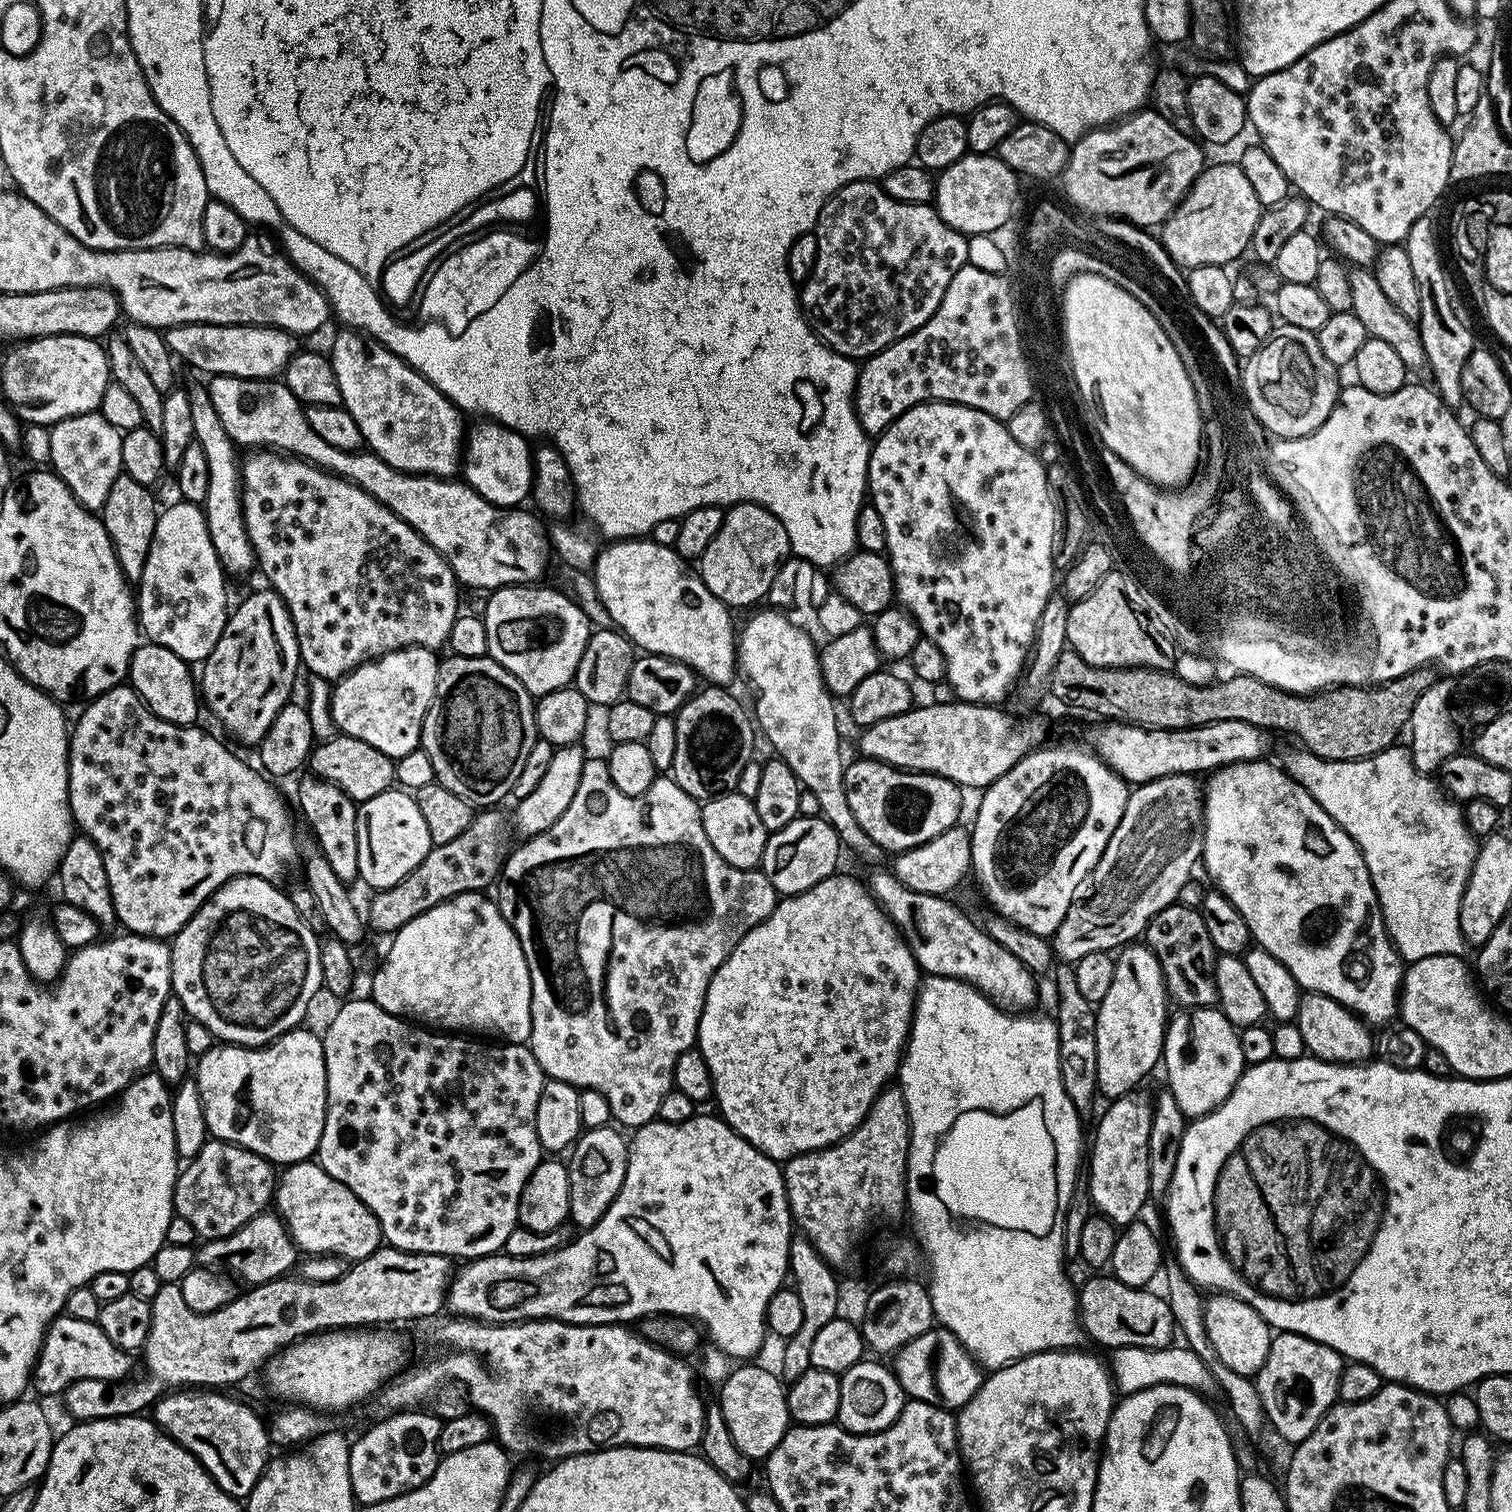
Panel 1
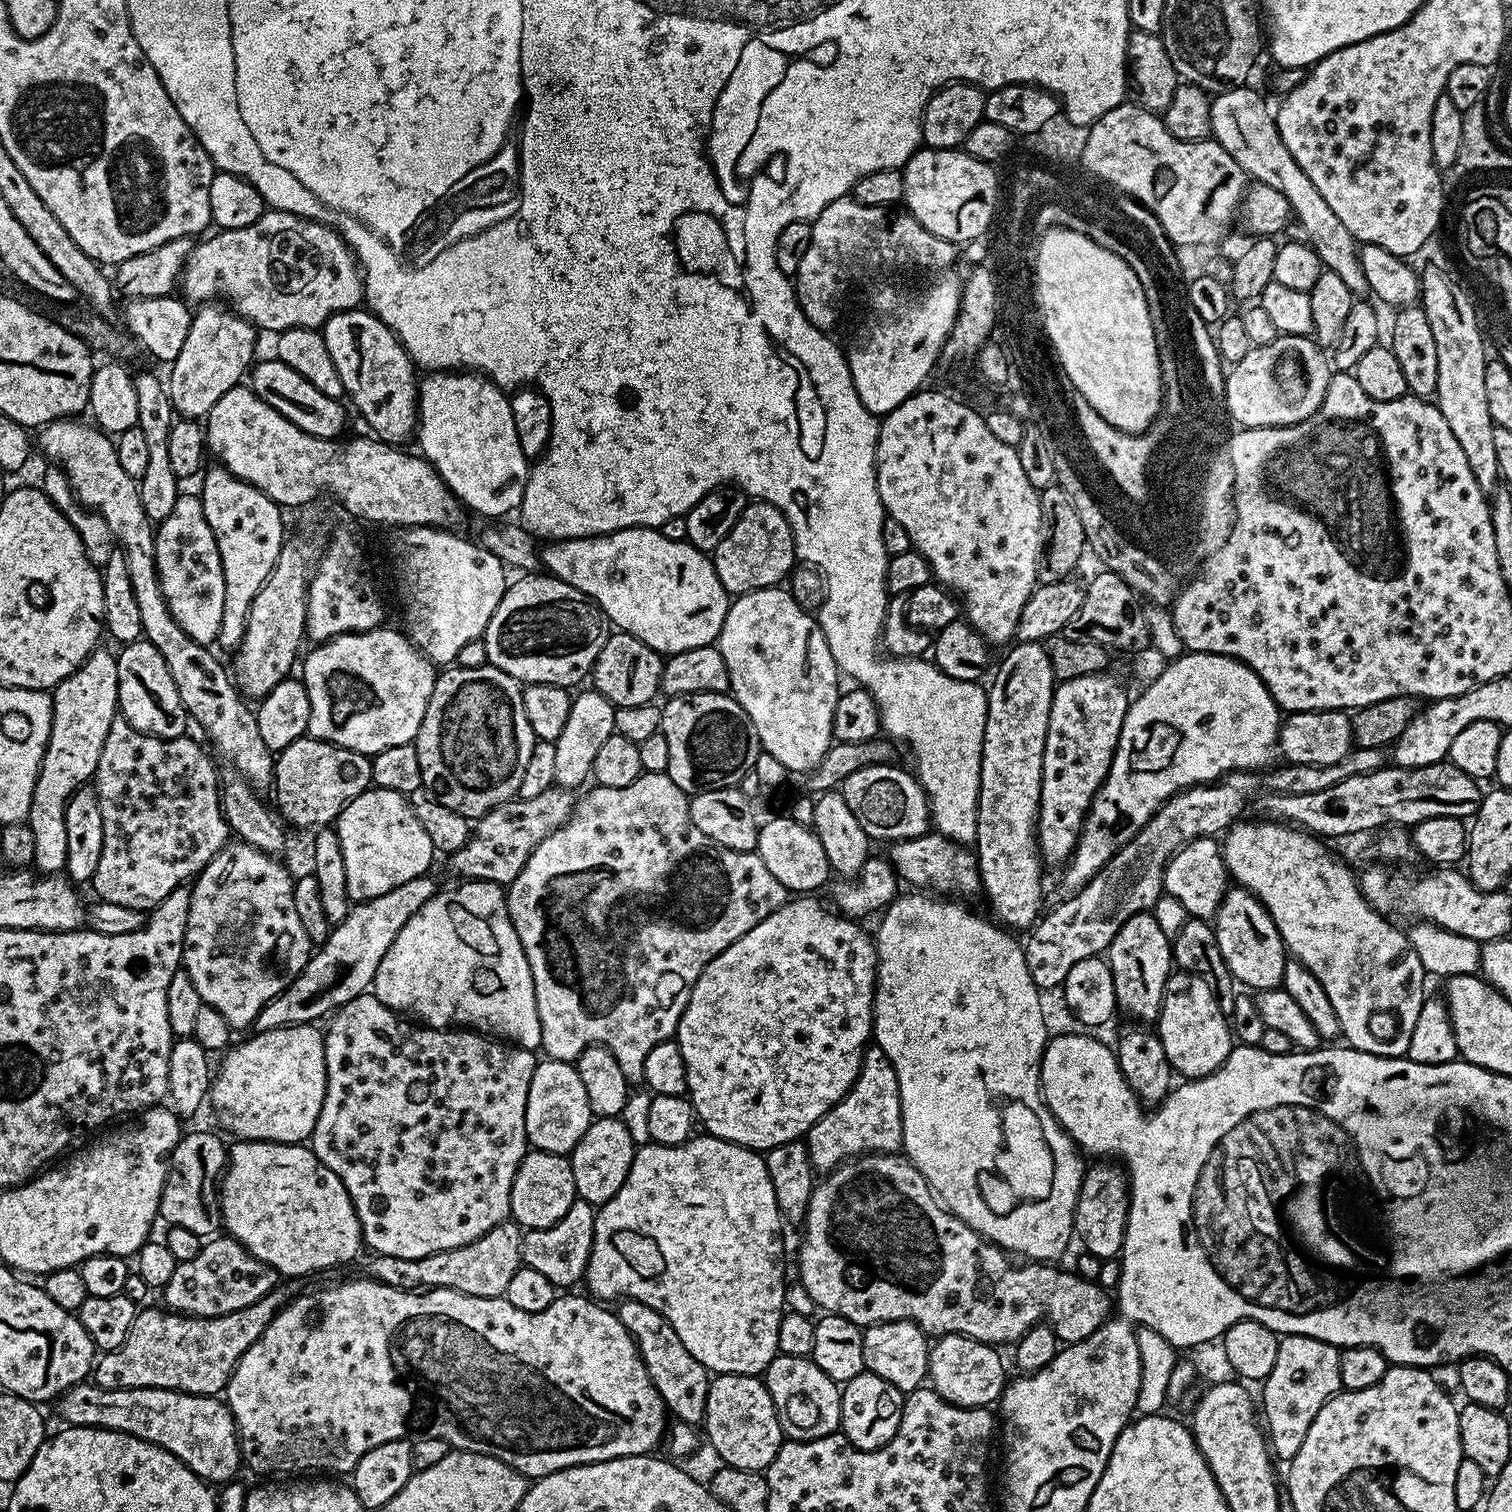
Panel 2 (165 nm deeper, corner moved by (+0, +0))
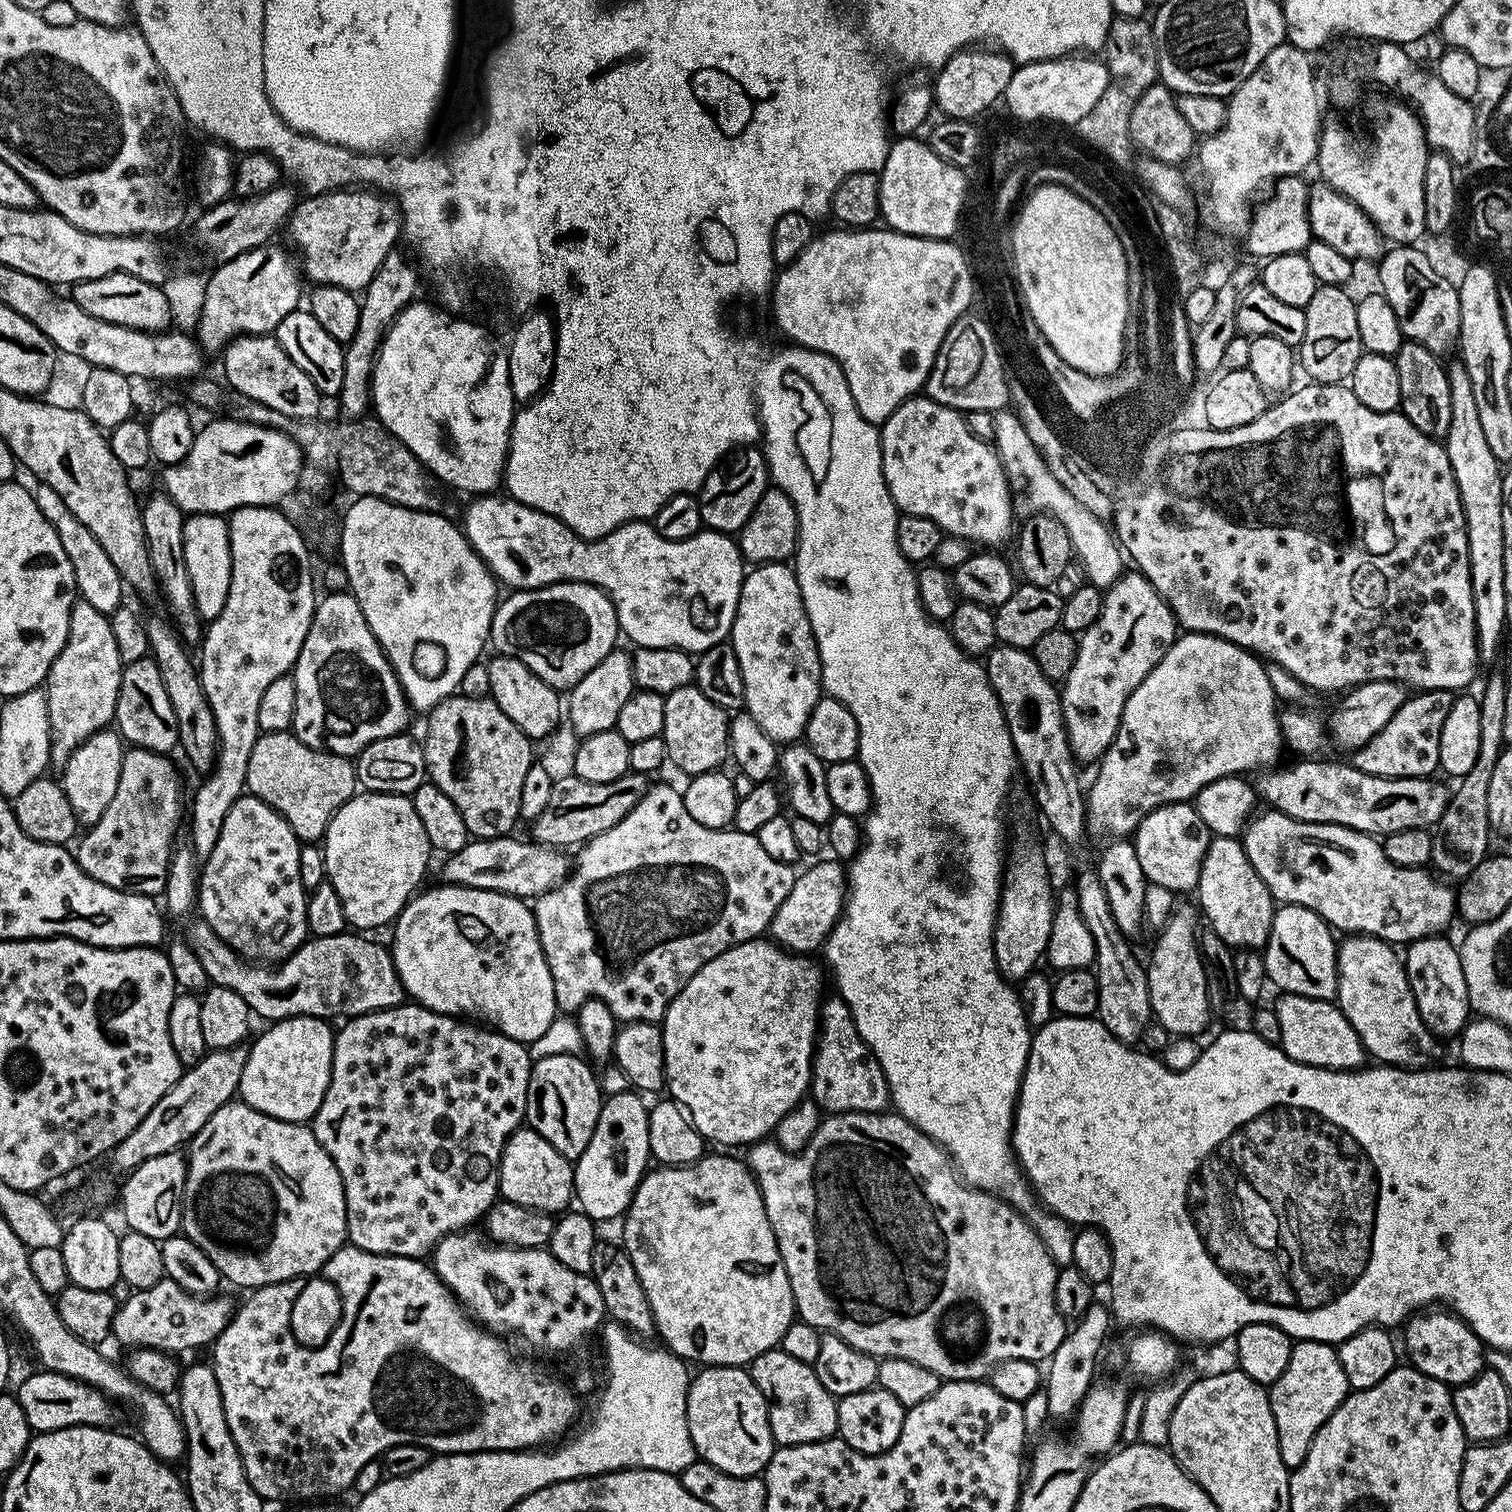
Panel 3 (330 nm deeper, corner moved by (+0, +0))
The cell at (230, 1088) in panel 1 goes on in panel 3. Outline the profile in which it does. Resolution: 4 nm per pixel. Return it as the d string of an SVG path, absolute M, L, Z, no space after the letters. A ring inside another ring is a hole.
M292 1016L288 1020L277 1020L256 1041L251 1041L246 1066L242 1070L239 1099L267 1116L286 1122L302 1124L311 1121L328 1089L332 1073L332 1041L334 1028L327 1019L318 1016Z

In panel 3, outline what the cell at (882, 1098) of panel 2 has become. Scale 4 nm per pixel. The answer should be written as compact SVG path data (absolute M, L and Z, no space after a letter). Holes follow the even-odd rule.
M839 995L825 999L820 1005L820 1027L816 1038L816 1050L812 1057L812 1083L810 1085L811 1099L825 1113L837 1112L883 1112L889 1107L890 1097L886 1074L882 1074L882 1066L878 1058L868 1049L868 1044L858 1034L858 1026L854 1022L854 1014L848 1009L845 1000Z

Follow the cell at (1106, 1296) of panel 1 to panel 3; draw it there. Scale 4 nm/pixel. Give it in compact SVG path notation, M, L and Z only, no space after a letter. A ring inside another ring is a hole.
M885 1110L883 1112L837 1112L835 1114L828 1114L821 1119L818 1130L814 1130L810 1142L806 1142L806 1146L801 1152L784 1152L774 1142L757 1142L751 1145L751 1147L747 1149L747 1152L746 1163L749 1170L752 1171L752 1177L756 1179L758 1190L762 1194L766 1218L770 1218L770 1226L776 1235L778 1250L782 1254L782 1262L786 1266L786 1274L790 1278L792 1301L796 1304L795 1315L810 1326L819 1328L821 1333L829 1332L830 1334L834 1334L838 1338L842 1338L842 1342L854 1346L854 1350L862 1350L866 1354L870 1354L877 1358L914 1362L918 1366L922 1366L926 1370L938 1374L941 1381L984 1380L985 1378L991 1377L992 1369L995 1368L996 1365L1006 1362L1007 1360L1044 1362L1055 1354L1055 1351L1058 1350L1058 1346L1064 1341L1066 1335L1066 1321L1054 1302L1054 1282L1056 1281L1058 1264L1057 1261L1052 1259L1052 1254L1046 1250L1046 1246L1042 1242L1040 1235L1036 1232L1036 1229L1028 1223L1025 1213L1017 1212L1016 1209L1011 1208L1005 1200L1000 1199L999 1196L992 1195L991 1192L983 1192L980 1188L973 1188L965 1184L964 1181L960 1179L948 1153L945 1152L939 1144L935 1144L925 1132L914 1127L905 1116L901 1116L892 1110Z

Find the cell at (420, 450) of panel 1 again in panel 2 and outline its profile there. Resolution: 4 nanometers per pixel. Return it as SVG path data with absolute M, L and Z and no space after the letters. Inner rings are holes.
M367 310L334 314L322 331L326 350L330 350L334 370L338 370L338 378L342 378L347 399L352 399L361 418L373 428L375 439L393 446L403 445L403 440L418 428L418 375L400 339L374 312Z

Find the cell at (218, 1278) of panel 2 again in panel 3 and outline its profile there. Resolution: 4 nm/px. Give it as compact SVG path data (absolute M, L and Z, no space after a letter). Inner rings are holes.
M167 1278L154 1286L133 1291L132 1297L116 1309L111 1335L128 1350L153 1348L159 1352L181 1354L191 1348L211 1345L226 1330L232 1320L234 1304L221 1294L211 1298L192 1296L178 1286L178 1282Z

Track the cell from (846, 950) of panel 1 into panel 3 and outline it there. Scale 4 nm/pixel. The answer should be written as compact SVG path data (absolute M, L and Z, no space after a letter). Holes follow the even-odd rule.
M757 938L754 940L747 940L741 944L736 944L730 950L726 950L722 954L718 954L718 958L714 958L710 962L706 962L702 966L702 970L698 970L698 974L694 974L694 978L690 978L690 982L686 982L686 986L677 994L677 996L668 1003L668 1009L662 1021L662 1042L664 1043L664 1083L666 1085L666 1092L671 1099L675 1100L681 1108L688 1114L688 1119L691 1120L692 1125L697 1128L700 1135L704 1137L705 1141L716 1144L744 1144L743 1146L751 1146L757 1142L763 1141L765 1138L771 1137L776 1131L778 1122L782 1122L782 1118L786 1113L799 1102L809 1095L810 1085L812 1083L812 1057L816 1050L816 1038L818 1029L820 1027L820 1005L822 1003L822 995L820 991L824 988L824 976L820 973L818 965L804 954L797 954L787 951L768 938Z

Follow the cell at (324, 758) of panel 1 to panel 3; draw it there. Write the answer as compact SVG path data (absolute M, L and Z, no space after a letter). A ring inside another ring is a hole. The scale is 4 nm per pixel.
M291 731L266 732L256 739L250 750L250 766L246 770L246 778L248 779L247 791L269 804L275 812L280 813L282 818L286 818L297 840L301 842L323 841L324 832L333 814L358 792L356 766L349 757L306 746Z

